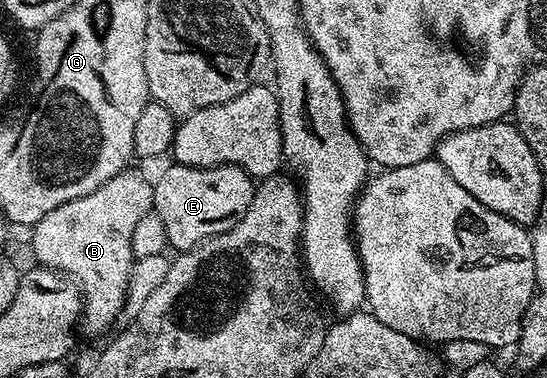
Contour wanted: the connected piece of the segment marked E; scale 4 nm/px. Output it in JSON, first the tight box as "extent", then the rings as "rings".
{"extent":[152,163,253,251],"rings":[[[172,163],[160,178],[155,178],[152,207],[162,223],[166,223],[169,246],[176,251],[187,251],[234,228],[250,207],[253,188],[253,178],[237,165],[199,169],[193,165]]]}

